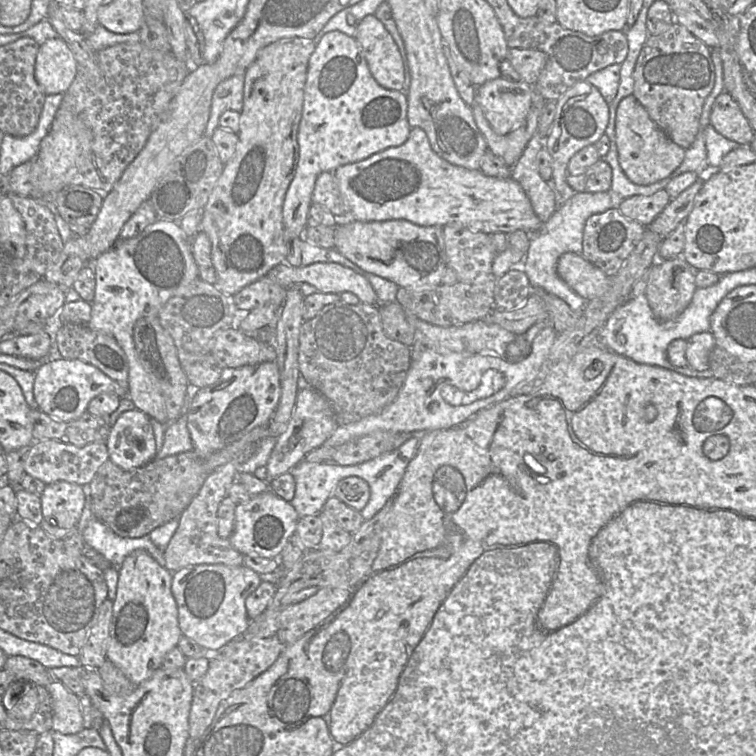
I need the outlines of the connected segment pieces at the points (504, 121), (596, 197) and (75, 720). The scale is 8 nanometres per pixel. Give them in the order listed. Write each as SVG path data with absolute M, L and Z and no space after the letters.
M499 76L477 88L475 103L493 131L507 135L524 122L534 93L534 85Z
M609 192L575 193L558 205L550 218L544 222L538 232L531 235L528 250L521 264L533 289L541 289L566 302L571 309L582 312L587 301L571 290L557 274L557 262L564 253L580 254L582 250L583 230L586 220L595 214L618 208L621 201L617 194Z
M61 681L49 684L46 689L53 706L51 730L61 734L75 734L82 730L80 697L71 693Z

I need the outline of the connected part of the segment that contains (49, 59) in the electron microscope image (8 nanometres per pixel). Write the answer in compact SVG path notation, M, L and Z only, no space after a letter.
M61 37L40 45L35 61L35 79L46 95L64 94L77 74L73 53Z

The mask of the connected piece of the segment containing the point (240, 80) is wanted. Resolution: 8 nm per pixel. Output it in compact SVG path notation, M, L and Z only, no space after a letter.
M244 72L221 82L214 91L209 120L204 135L210 137L219 128L219 118L226 111L240 112L243 107Z

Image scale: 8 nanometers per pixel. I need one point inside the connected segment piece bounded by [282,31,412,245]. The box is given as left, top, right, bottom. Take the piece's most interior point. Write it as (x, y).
(347, 116)

